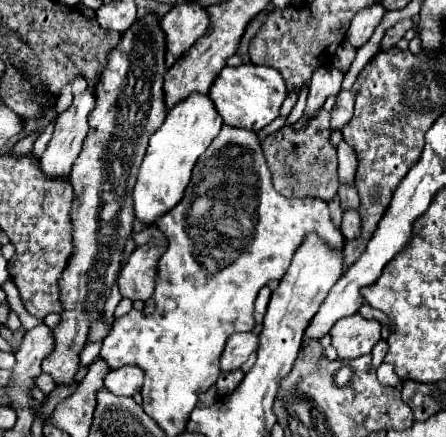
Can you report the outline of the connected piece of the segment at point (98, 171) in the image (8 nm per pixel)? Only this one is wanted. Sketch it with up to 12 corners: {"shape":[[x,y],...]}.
{"shape":[[132,24],[72,166],[74,252],[42,372],[74,382],[166,118],[164,34]]}

